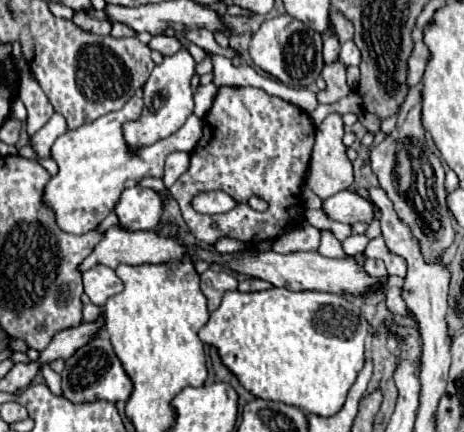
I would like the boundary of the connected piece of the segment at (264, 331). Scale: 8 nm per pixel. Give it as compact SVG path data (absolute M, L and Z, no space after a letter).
M271 288L249 294L239 290L225 292L221 306L211 312L209 322L199 330L199 338L217 350L221 362L255 398L285 402L317 416L333 416L345 404L347 390L363 368L367 330L369 322L365 320L359 304L339 294Z

